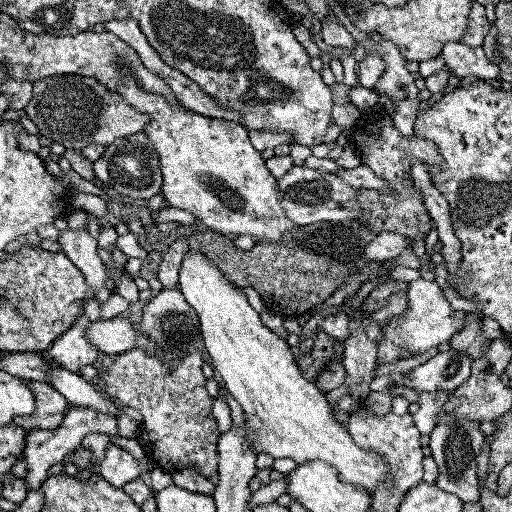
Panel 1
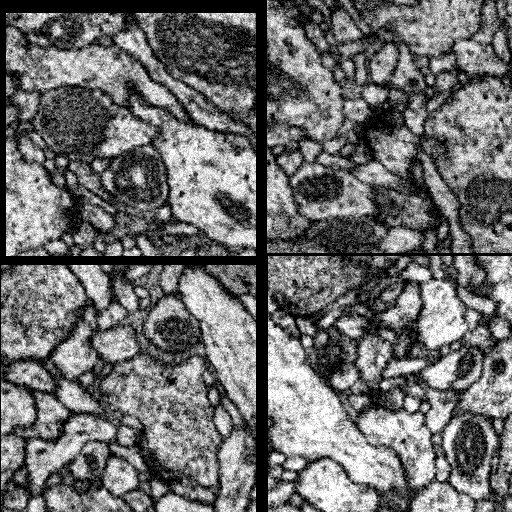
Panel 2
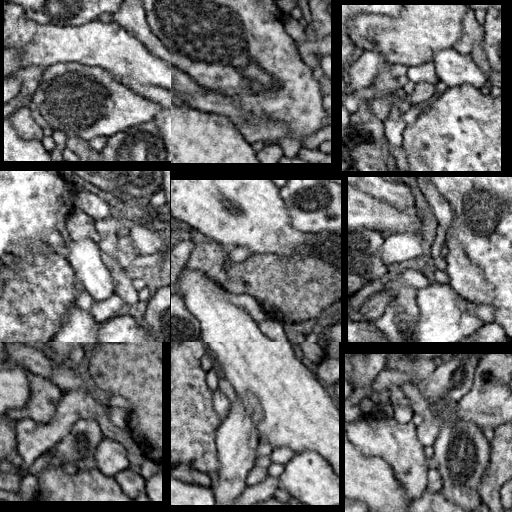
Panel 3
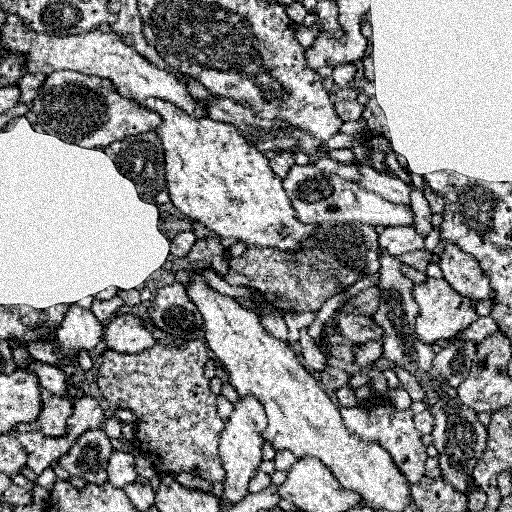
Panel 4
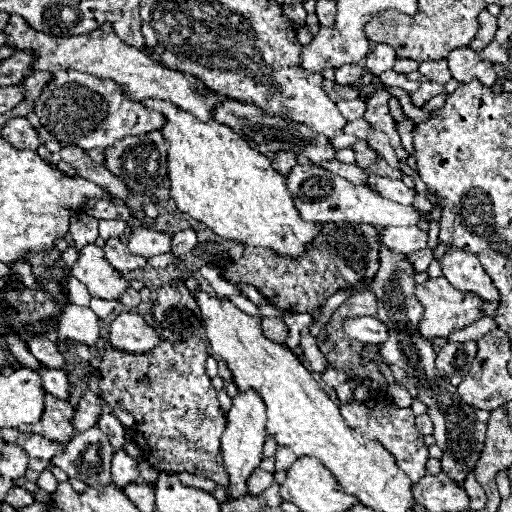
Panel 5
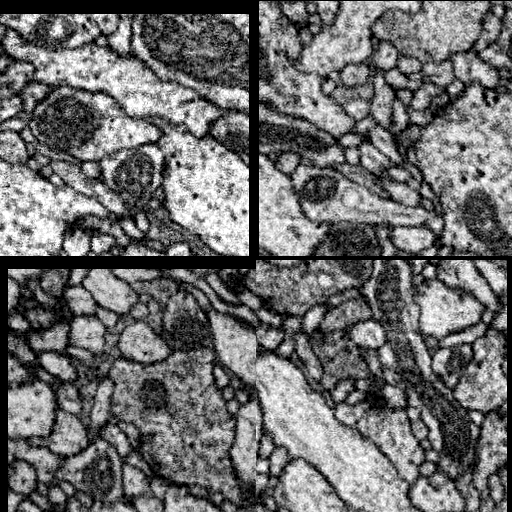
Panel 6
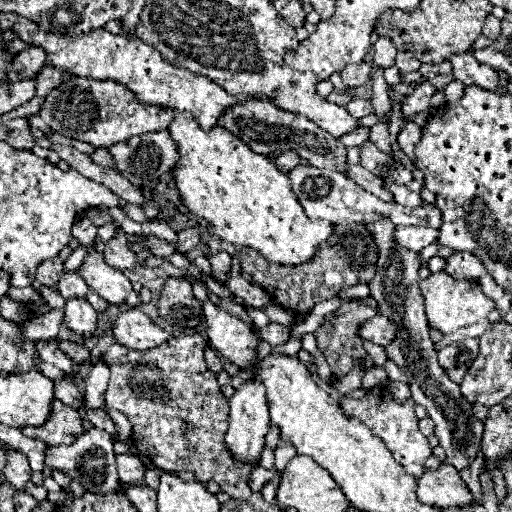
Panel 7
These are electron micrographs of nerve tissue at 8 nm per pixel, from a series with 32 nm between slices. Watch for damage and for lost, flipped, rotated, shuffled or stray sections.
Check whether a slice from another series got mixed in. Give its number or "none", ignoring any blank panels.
none

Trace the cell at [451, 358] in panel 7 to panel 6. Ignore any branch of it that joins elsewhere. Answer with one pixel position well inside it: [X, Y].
[449, 364]

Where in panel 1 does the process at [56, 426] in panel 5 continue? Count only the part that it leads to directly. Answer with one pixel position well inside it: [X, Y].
[51, 408]

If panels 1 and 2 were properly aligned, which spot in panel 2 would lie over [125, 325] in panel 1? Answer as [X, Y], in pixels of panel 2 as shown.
[125, 334]

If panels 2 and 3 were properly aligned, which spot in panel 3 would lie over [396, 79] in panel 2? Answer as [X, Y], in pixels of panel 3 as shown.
[375, 88]

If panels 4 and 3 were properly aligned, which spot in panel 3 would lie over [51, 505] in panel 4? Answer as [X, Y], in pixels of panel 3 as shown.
[42, 493]

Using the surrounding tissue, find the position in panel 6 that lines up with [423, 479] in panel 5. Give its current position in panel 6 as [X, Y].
[417, 483]

